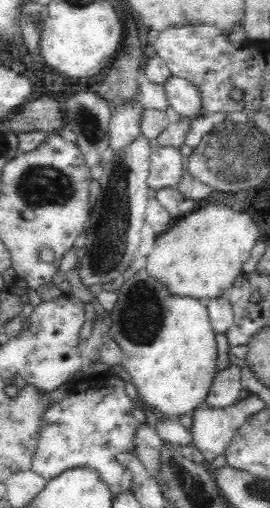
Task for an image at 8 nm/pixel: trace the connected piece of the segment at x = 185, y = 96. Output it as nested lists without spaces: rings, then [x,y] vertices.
[[[170,75],[163,83],[168,103],[181,116],[194,119],[200,115],[202,96],[187,79]]]

